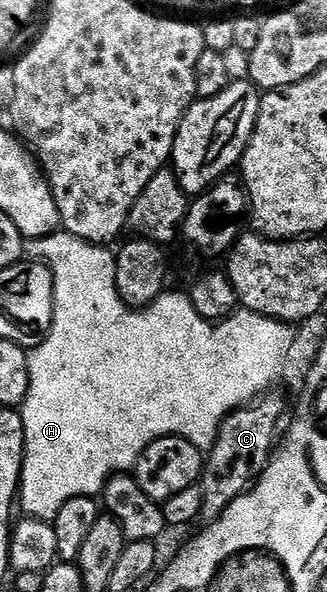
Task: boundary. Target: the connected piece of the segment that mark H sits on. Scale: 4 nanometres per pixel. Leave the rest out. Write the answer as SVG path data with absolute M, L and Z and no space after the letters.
M56 232L45 236L44 238L33 238L24 241L23 252L28 259L38 260L48 267L52 272L53 280L53 318L51 332L48 337L35 349L30 351L27 359L27 367L29 368L29 392L25 396L21 407L21 413L23 416L23 471L19 477L19 489L17 491L17 502L21 507L23 505L22 513L28 518L40 518L46 522L54 523L57 512L61 512L61 507L64 504L69 504L69 500L77 500L78 498L95 498L102 495L103 489L107 487L107 481L110 478L114 478L116 474L120 472L130 471L136 464L137 460L141 456L141 452L145 452L145 448L149 448L149 444L153 444L153 440L158 438L184 438L189 440L189 444L193 444L197 449L204 452L209 452L213 448L213 444L217 440L219 435L219 429L221 424L227 419L227 415L232 410L240 410L241 407L246 406L260 397L268 388L279 378L279 373L283 370L283 365L287 362L287 357L291 354L291 349L295 346L295 334L290 325L286 322L278 322L272 318L266 318L260 314L253 313L252 310L244 310L242 308L235 311L230 318L226 318L223 322L206 322L201 316L197 316L197 308L193 308L190 297L186 293L183 294L171 294L171 292L163 293L155 302L153 308L146 310L132 310L130 306L126 306L121 300L121 296L117 292L117 284L115 283L115 254L106 245L99 245L97 243L86 242L81 240L77 236L66 232Z

